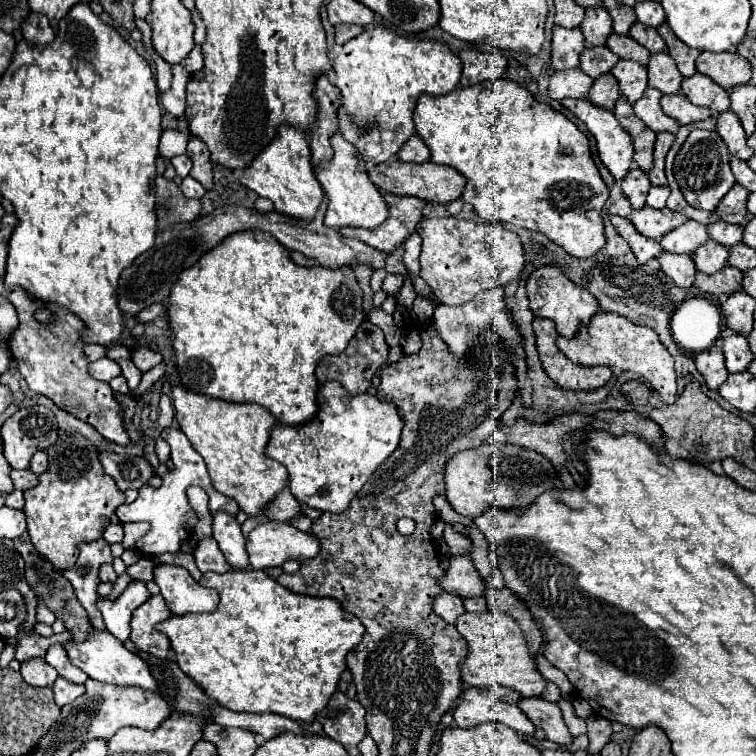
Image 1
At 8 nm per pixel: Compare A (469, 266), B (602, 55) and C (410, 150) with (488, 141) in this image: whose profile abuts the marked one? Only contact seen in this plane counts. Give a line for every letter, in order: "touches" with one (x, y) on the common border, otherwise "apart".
A: touches (496, 223)
B: apart
C: touches (424, 144)

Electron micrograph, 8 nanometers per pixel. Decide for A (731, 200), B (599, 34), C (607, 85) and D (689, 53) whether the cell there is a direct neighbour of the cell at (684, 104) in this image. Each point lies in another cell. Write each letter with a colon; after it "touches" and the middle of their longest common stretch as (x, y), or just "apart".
A: apart
B: apart
C: apart
D: apart

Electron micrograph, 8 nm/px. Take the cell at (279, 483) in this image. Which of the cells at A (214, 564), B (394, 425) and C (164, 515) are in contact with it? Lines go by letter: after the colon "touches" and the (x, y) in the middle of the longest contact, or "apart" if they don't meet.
A: apart
B: touches (276, 459)
C: touches (207, 470)

